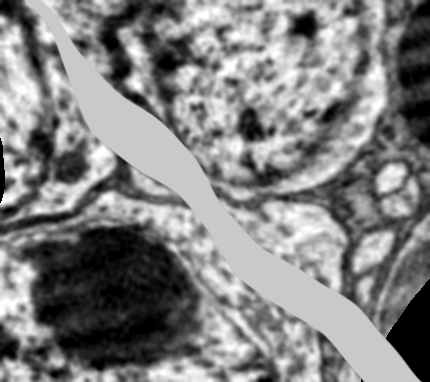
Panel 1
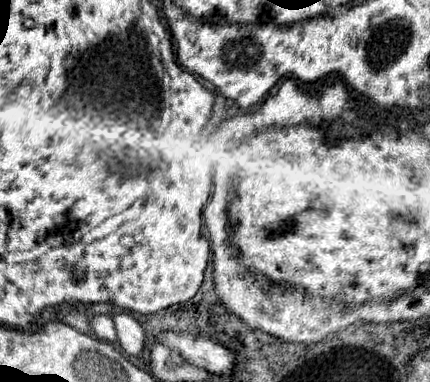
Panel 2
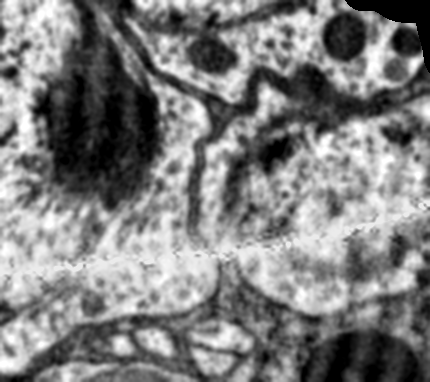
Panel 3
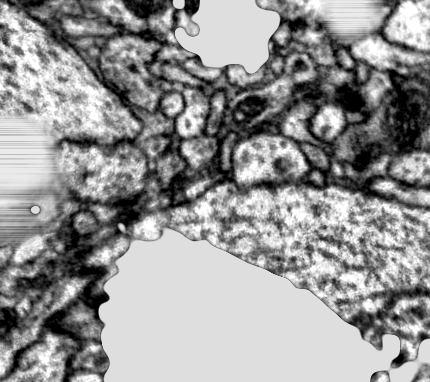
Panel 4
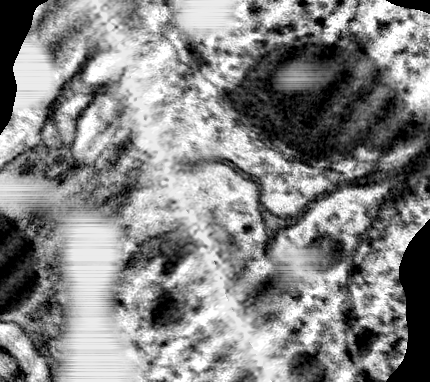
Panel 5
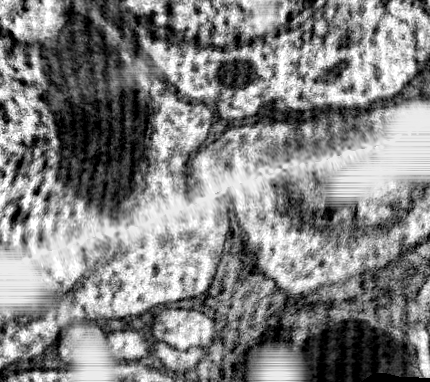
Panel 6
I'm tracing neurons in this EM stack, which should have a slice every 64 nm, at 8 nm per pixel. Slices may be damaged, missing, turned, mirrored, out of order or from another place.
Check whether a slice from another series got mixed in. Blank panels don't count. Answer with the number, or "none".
4

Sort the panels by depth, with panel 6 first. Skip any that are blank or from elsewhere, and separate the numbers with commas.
6, 5, 3, 2, 1

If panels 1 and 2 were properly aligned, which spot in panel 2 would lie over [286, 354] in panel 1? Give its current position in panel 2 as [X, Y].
[86, 258]

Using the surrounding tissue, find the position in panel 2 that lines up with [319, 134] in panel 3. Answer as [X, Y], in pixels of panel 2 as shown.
[320, 155]

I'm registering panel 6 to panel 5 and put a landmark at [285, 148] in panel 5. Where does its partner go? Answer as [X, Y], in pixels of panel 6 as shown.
[148, 141]

